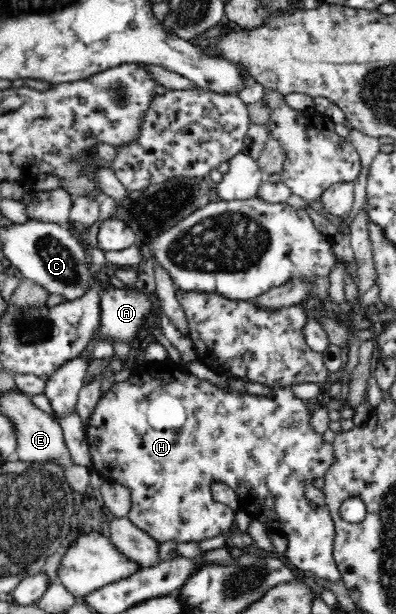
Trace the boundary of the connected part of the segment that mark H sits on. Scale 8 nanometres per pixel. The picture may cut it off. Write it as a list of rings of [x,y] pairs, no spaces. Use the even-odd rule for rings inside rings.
[[[169,359],[160,362],[146,361],[144,364],[134,365],[129,371],[129,376],[125,381],[113,383],[109,390],[101,395],[91,417],[84,423],[85,437],[88,443],[89,455],[92,461],[93,471],[99,475],[104,481],[118,483],[126,487],[131,494],[131,507],[128,518],[143,531],[147,532],[153,539],[158,542],[176,539],[178,542],[184,541],[201,541],[203,539],[211,539],[220,533],[229,530],[231,513],[225,504],[213,501],[211,484],[221,481],[227,484],[237,494],[241,508],[245,510],[251,519],[263,523],[267,530],[279,533],[287,537],[287,550],[284,552],[284,559],[287,559],[289,565],[297,567],[305,571],[312,571],[316,577],[322,577],[327,580],[342,579],[342,575],[338,570],[334,555],[333,542],[335,526],[328,508],[315,507],[311,501],[305,496],[305,485],[313,483],[319,477],[329,471],[329,467],[333,465],[333,446],[323,440],[323,436],[316,433],[311,428],[311,414],[315,402],[303,401],[297,399],[293,394],[293,386],[274,387],[272,395],[251,395],[248,392],[239,393],[229,388],[229,386],[221,388],[211,384],[205,379],[196,378],[196,376],[185,369],[171,363]]]

